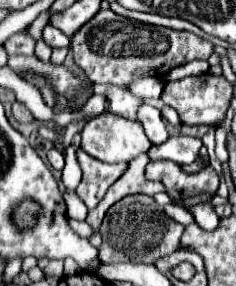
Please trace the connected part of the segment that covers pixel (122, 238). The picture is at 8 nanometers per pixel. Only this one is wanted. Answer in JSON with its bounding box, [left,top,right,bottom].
[99,195,185,265]

